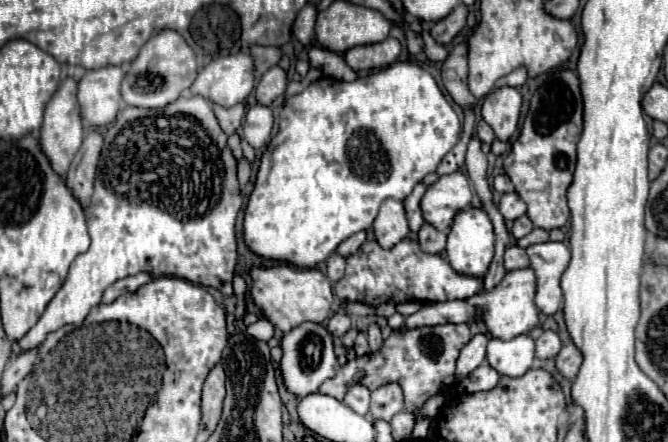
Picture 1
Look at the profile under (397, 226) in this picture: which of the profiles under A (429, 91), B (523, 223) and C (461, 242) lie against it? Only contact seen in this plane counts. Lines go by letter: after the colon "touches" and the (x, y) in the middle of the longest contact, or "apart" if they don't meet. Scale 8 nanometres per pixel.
A: touches (380, 206)
B: apart
C: apart

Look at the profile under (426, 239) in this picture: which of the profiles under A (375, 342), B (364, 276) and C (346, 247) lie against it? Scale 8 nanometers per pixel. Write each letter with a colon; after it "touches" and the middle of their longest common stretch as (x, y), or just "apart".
A: apart
B: touches (425, 250)
C: apart

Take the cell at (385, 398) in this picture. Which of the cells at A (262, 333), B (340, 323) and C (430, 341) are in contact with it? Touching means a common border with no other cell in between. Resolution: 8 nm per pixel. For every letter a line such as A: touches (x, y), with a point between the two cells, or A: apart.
A: apart
B: apart
C: touches (399, 386)

